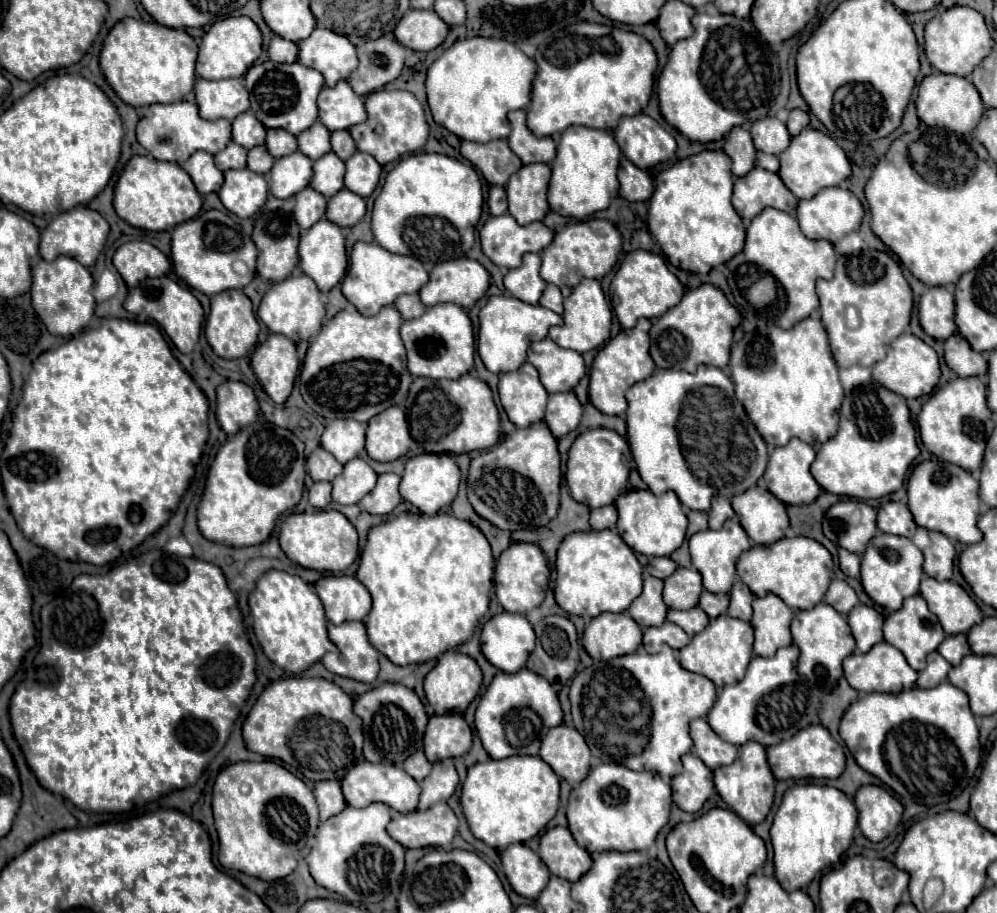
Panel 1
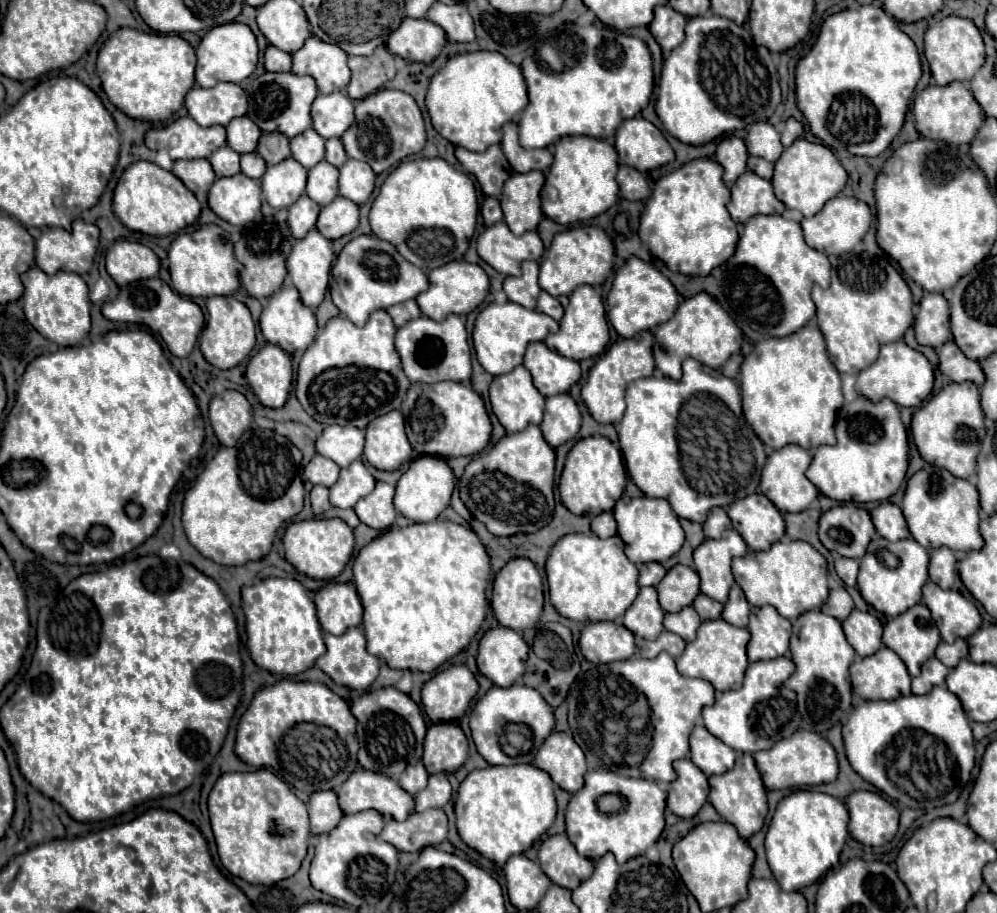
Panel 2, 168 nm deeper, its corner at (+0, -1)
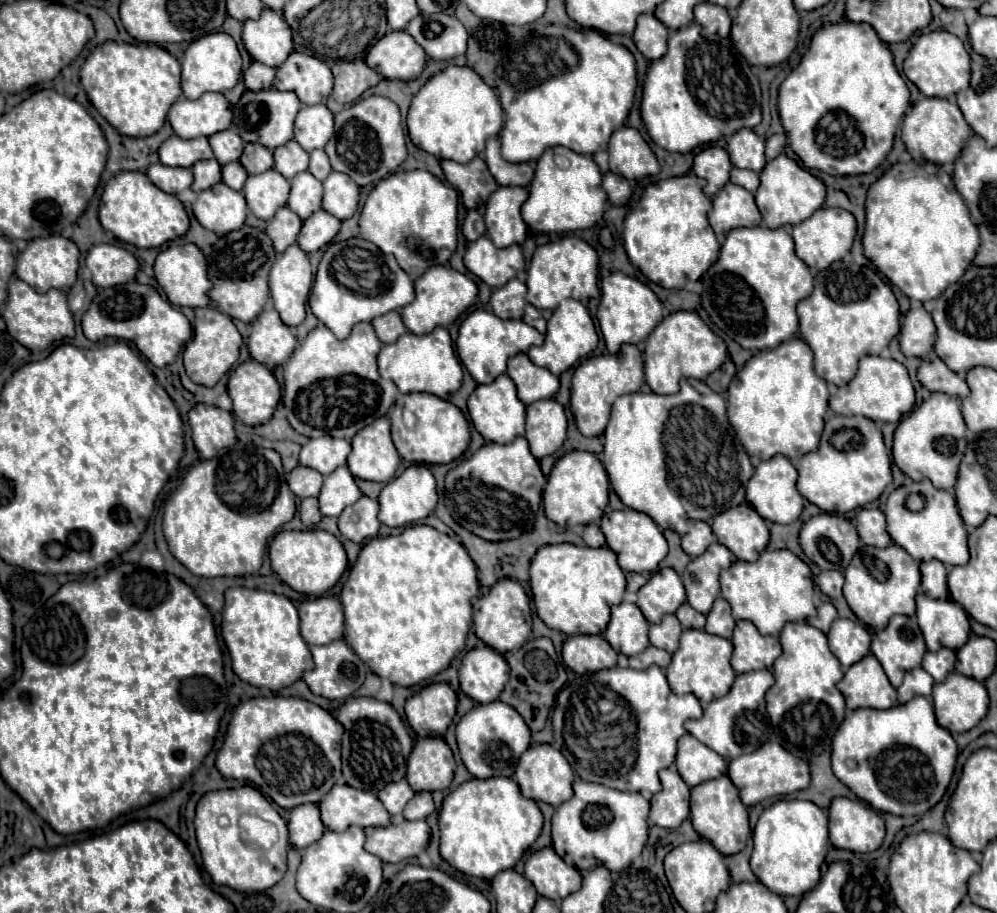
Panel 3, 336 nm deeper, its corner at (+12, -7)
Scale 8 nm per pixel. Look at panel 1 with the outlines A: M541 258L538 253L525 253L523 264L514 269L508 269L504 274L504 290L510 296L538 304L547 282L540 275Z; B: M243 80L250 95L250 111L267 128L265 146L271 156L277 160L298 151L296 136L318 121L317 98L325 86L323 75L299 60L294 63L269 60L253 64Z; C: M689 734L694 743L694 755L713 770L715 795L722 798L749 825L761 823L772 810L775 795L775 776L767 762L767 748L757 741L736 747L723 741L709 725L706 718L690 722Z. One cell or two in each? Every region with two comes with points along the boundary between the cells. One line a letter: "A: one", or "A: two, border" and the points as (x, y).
A: one
B: two, border (267, 128), (284, 128), (296, 135)
C: two, border (738, 747), (738, 753), (732, 762), (718, 766), (713, 770)

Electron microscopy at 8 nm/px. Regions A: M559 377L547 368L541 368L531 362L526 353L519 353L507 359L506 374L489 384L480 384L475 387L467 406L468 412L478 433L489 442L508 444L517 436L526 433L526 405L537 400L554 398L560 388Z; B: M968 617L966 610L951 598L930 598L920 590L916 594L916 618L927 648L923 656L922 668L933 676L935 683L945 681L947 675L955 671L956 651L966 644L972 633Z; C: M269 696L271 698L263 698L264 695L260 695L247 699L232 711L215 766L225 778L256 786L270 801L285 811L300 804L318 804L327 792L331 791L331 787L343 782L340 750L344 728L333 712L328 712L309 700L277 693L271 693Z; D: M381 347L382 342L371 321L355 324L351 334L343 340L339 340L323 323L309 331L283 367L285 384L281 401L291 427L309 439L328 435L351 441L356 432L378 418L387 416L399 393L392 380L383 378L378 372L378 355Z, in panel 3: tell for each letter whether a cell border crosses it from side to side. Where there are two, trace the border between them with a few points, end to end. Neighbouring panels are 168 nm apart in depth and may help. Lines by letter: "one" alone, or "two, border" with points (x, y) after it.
A: two, border (506, 372), (516, 387), (516, 395), (526, 404)
B: two, border (927, 651), (936, 651), (941, 647), (951, 647), (955, 651)
C: one
D: one

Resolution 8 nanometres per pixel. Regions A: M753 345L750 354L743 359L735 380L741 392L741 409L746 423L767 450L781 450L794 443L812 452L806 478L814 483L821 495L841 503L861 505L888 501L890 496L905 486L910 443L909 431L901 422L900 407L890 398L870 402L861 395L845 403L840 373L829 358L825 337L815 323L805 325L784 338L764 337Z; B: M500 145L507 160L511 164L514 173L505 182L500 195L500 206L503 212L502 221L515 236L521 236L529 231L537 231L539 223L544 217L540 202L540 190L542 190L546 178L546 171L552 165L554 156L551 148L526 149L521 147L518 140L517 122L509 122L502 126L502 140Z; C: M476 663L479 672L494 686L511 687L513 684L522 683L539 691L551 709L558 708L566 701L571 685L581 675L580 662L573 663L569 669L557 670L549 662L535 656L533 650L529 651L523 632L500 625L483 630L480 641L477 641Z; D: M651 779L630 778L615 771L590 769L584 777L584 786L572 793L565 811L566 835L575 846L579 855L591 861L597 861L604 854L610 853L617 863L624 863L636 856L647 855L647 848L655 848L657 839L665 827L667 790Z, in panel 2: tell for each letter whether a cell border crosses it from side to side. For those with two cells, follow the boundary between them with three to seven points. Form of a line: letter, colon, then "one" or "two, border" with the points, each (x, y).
A: two, border (845, 403), (837, 411), (835, 418), (835, 442), (819, 445), (812, 452)
B: two, border (514, 173), (536, 169), (544, 174)
C: two, border (528, 650), (525, 669), (521, 677), (522, 682)
D: one

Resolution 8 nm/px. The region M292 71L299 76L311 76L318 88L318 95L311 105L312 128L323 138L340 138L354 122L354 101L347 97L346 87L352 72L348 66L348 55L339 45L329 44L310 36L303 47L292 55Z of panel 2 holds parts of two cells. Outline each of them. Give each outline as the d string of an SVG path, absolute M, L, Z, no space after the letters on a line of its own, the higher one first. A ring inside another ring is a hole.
M312 35L293 53L292 71L299 76L311 76L321 94L346 91L352 75L346 52L339 45L323 42Z
M336 91L331 94L318 93L311 105L312 128L323 138L340 138L345 130L354 122L354 101L347 97L346 91Z

